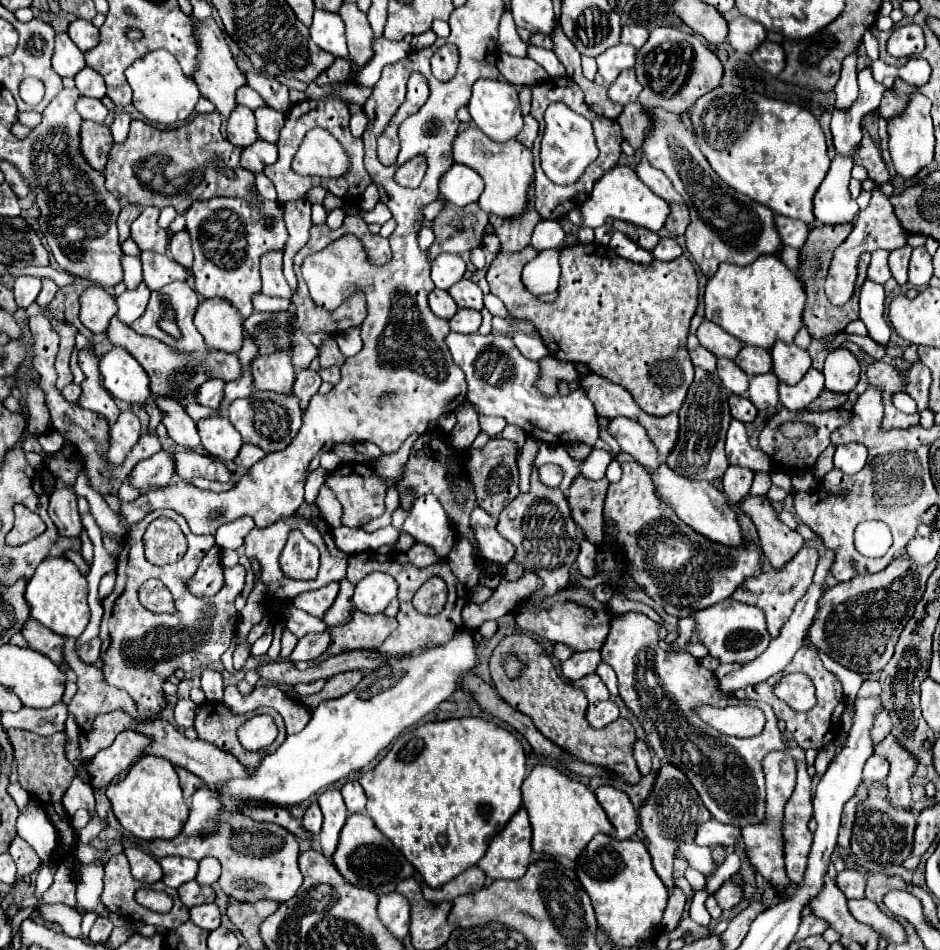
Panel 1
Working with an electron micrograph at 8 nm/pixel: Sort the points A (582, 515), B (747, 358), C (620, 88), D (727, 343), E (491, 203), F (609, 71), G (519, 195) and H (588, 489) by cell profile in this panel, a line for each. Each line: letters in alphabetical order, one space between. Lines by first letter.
A H
B
C
D
E G
F

